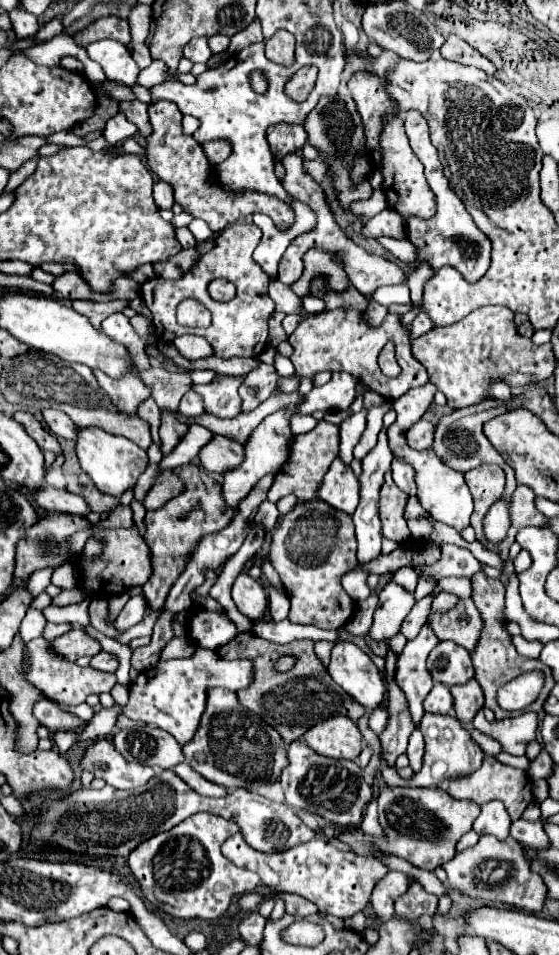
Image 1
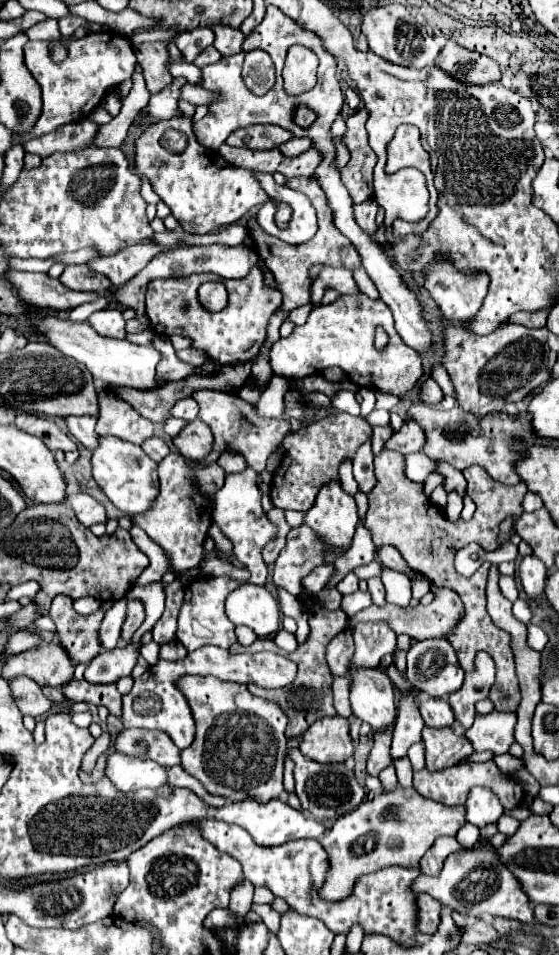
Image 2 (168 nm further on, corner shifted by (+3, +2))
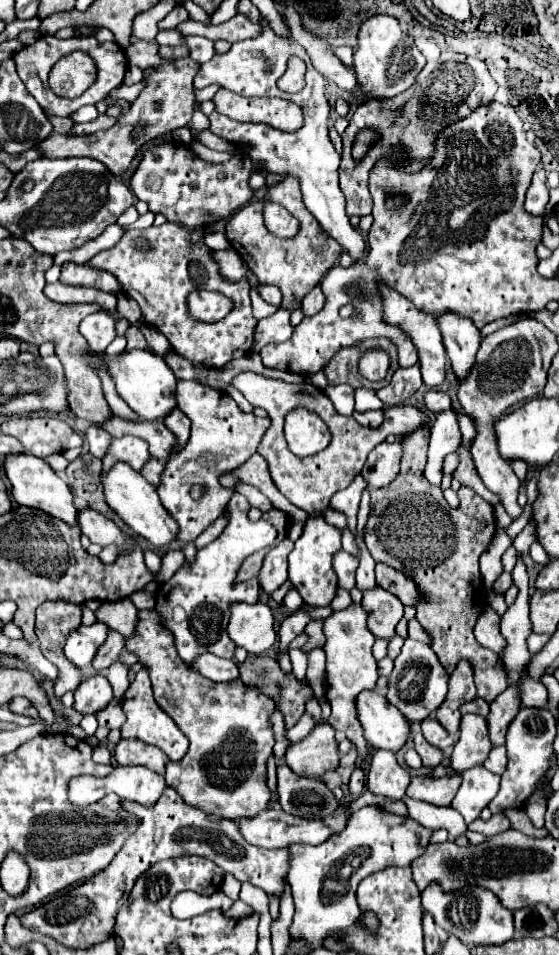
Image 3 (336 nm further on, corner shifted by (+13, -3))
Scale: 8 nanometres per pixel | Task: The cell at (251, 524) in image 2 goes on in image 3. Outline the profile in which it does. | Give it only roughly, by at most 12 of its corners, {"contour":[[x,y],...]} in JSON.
{"contour":[[233,494],[229,524],[159,586],[161,624],[185,664],[233,658],[229,604],[257,602],[235,582],[273,544],[267,520]]}

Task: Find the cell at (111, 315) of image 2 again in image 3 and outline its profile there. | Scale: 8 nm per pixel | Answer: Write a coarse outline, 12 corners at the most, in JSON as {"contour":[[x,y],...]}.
{"contour":[[105,310],[83,318],[81,334],[93,352],[117,336],[113,314]]}

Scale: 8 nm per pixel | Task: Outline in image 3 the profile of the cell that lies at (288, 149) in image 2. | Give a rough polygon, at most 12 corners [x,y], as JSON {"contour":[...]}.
{"contour":[[179,144],[145,152],[131,192],[195,228],[253,196],[253,162],[207,164]]}

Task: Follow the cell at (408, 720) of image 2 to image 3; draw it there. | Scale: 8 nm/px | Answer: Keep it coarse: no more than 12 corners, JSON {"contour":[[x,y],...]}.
{"contour":[[377,750],[367,790],[393,802],[405,796],[411,774],[393,752]]}

